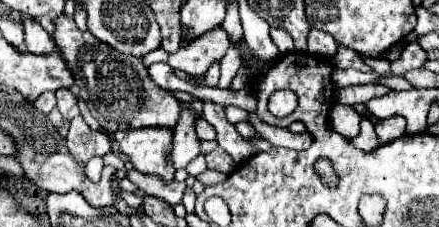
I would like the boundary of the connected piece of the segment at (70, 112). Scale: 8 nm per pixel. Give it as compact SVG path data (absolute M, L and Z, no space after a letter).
M58 90L58 110L66 120L72 120L78 114L78 98L74 94L68 94L68 90Z

